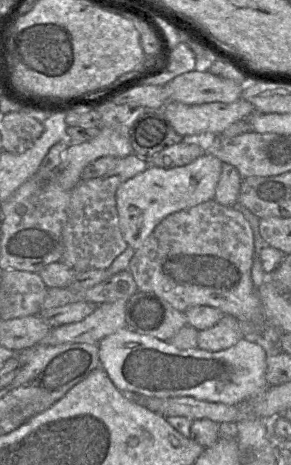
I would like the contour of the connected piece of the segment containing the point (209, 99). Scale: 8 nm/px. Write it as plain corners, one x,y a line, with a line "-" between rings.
194,70
179,75
168,83
169,101
188,105
232,103
241,98
244,86
219,78
208,70

